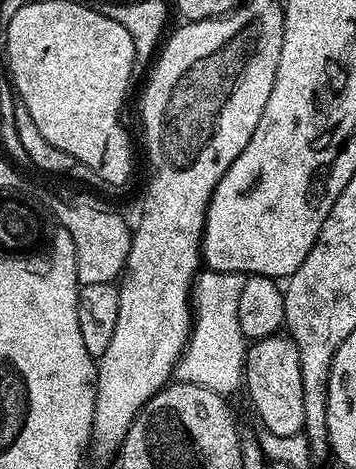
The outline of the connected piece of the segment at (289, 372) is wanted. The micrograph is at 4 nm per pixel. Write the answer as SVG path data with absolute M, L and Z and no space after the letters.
M277 333L257 339L244 356L244 387L248 399L260 418L261 428L278 437L290 437L304 429L302 413L302 365L298 361L298 345L287 334Z

